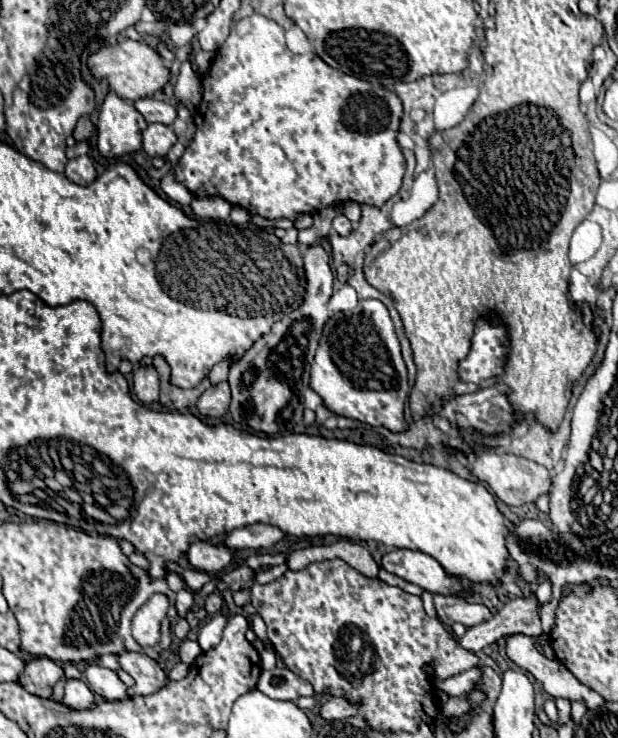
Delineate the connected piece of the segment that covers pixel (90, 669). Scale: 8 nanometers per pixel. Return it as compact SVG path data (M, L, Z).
M89 664L85 670L89 688L93 688L95 694L103 696L109 702L123 702L129 700L127 686L119 680L119 676L113 670L107 670L99 664Z

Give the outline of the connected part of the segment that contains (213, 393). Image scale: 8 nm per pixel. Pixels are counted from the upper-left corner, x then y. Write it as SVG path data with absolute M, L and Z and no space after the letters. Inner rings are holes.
M221 382L203 392L203 396L197 400L197 410L205 418L221 418L227 412L229 398L231 394L227 388L227 382Z

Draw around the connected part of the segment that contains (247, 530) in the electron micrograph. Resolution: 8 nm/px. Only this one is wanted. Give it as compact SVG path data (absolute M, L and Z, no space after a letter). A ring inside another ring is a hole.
M249 524L243 526L239 530L233 530L227 538L225 538L225 546L233 548L233 550L243 550L243 548L269 548L273 544L277 544L281 538L285 536L283 530L279 530L277 526L271 524Z

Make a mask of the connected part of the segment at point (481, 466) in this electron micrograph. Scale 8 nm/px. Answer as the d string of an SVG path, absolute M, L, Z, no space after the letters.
M473 454L467 456L469 466L471 466L471 474L479 480L485 482L491 492L505 502L507 506L523 506L523 504L531 504L537 500L537 496L549 492L549 484L551 484L551 474L547 468L539 466L537 462L531 462L527 458L519 458L515 454Z

